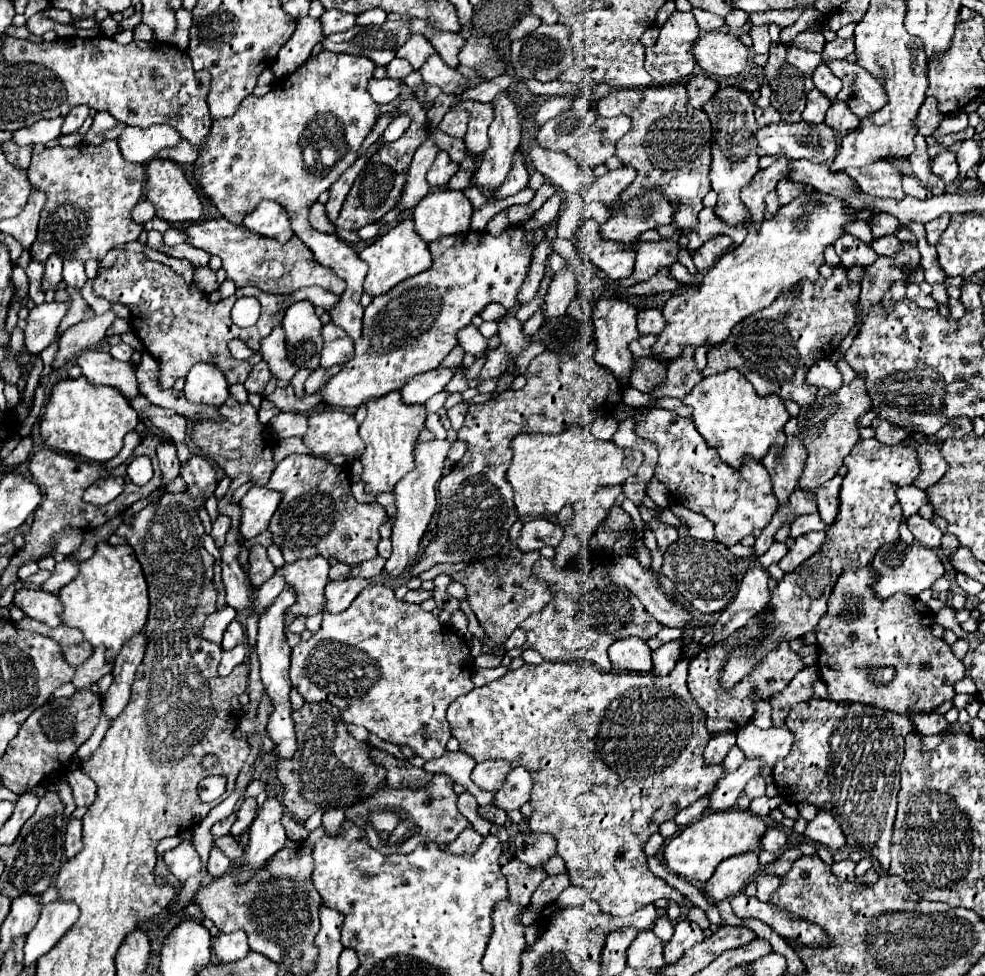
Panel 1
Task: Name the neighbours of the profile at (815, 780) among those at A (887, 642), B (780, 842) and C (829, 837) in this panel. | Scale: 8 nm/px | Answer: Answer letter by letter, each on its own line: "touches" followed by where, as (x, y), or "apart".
A: touches (868, 705)
B: apart
C: touches (838, 824)

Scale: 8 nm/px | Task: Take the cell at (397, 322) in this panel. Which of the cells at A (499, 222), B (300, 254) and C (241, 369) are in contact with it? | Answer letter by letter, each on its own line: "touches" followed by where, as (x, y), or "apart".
A: touches (496, 234)
B: apart
C: apart

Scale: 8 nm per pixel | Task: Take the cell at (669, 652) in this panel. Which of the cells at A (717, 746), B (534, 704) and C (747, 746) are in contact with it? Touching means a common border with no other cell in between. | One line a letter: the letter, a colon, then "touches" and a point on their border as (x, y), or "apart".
A: apart
B: touches (672, 669)
C: apart

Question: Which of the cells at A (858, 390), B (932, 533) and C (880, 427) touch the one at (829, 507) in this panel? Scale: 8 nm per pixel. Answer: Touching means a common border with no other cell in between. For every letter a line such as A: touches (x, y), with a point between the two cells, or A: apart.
A: touches (824, 482)
B: apart
C: apart

